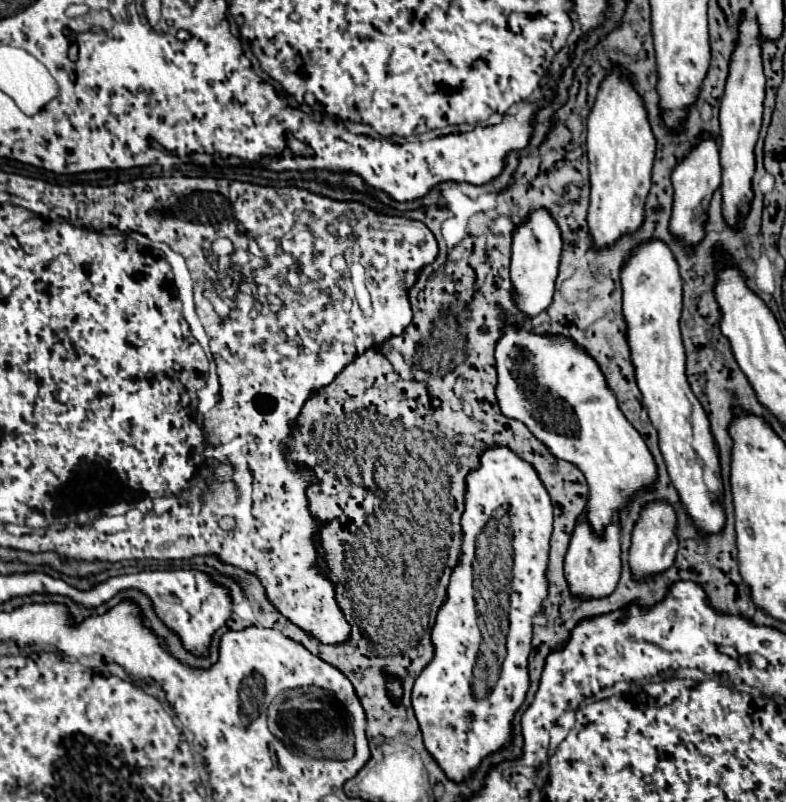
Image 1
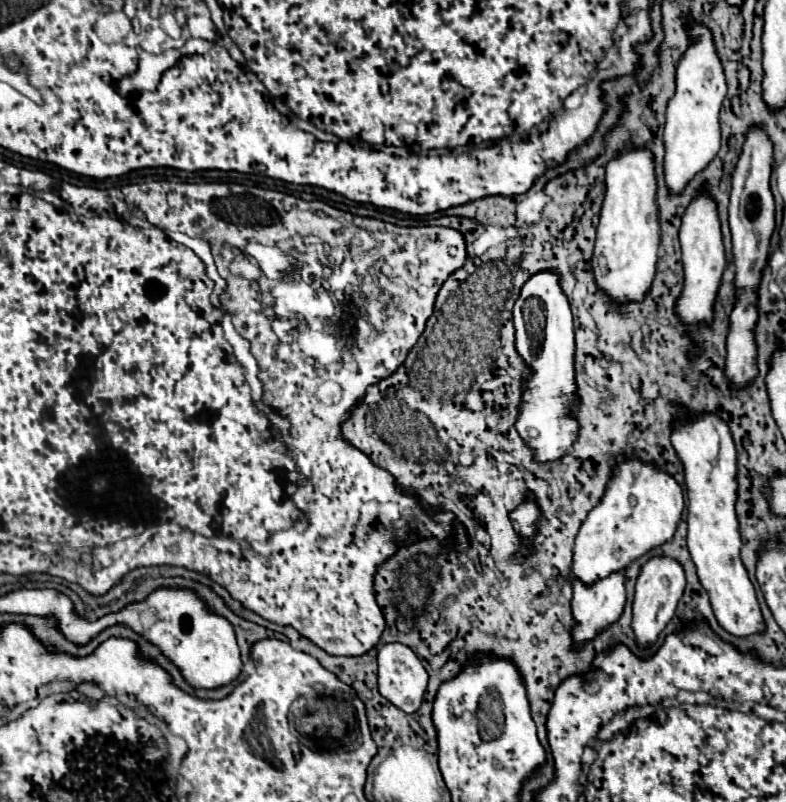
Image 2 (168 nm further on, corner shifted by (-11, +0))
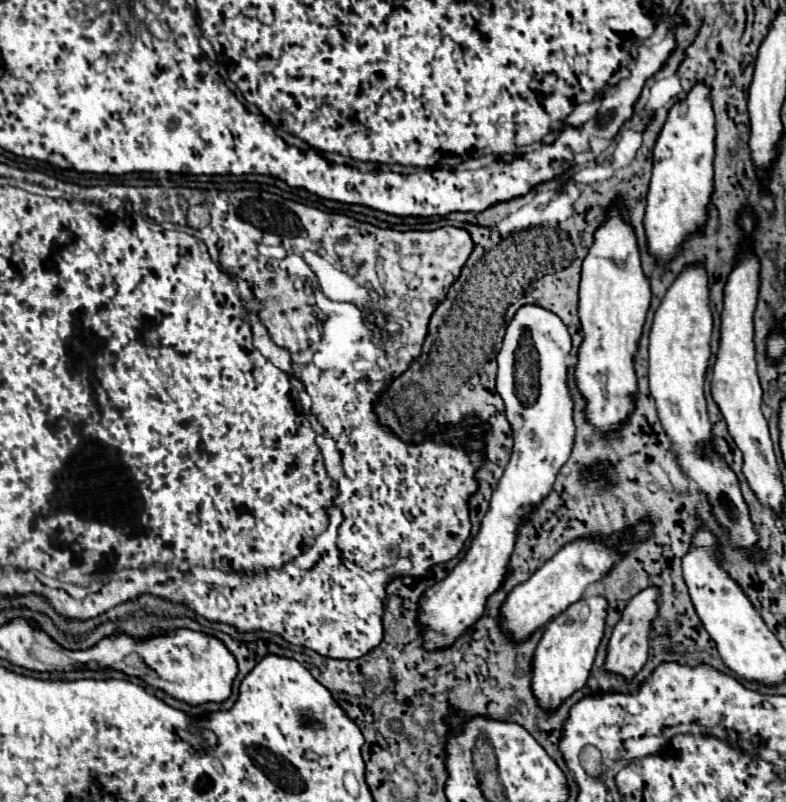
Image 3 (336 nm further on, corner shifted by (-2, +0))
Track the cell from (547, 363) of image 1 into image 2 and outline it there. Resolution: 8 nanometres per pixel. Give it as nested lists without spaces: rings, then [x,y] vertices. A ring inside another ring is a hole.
[[[637,458],[625,460],[611,476],[601,504],[589,512],[575,538],[571,578],[591,586],[613,572],[625,570],[649,550],[669,542],[681,520],[683,506],[681,486],[667,472]]]

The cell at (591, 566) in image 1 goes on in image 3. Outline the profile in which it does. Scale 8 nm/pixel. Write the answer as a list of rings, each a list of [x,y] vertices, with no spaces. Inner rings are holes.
[[[590,596],[574,602],[562,614],[558,614],[558,618],[552,618],[546,624],[532,664],[532,690],[538,702],[542,702],[542,708],[554,710],[562,700],[566,700],[570,694],[574,694],[586,684],[596,656],[596,648],[604,636],[606,614],[608,600],[604,596]]]

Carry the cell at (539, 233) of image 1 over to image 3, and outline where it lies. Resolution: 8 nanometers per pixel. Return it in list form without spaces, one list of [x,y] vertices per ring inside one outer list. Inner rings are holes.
[[[524,304],[512,318],[512,322],[506,328],[504,344],[498,352],[498,382],[496,390],[504,400],[506,406],[506,418],[512,426],[512,438],[514,448],[510,456],[510,464],[506,466],[504,476],[500,478],[498,488],[492,494],[490,510],[482,520],[480,532],[474,538],[466,558],[438,584],[430,586],[422,598],[420,598],[420,624],[424,628],[424,646],[426,648],[444,648],[454,642],[466,628],[470,628],[482,614],[486,598],[500,586],[506,574],[508,558],[512,554],[514,542],[516,542],[516,528],[520,526],[520,520],[524,514],[528,514],[548,492],[554,484],[554,478],[558,470],[566,464],[566,458],[570,458],[576,426],[574,426],[574,400],[568,388],[568,366],[566,358],[572,348],[572,338],[566,328],[566,324],[550,310],[538,306],[538,304]]]

